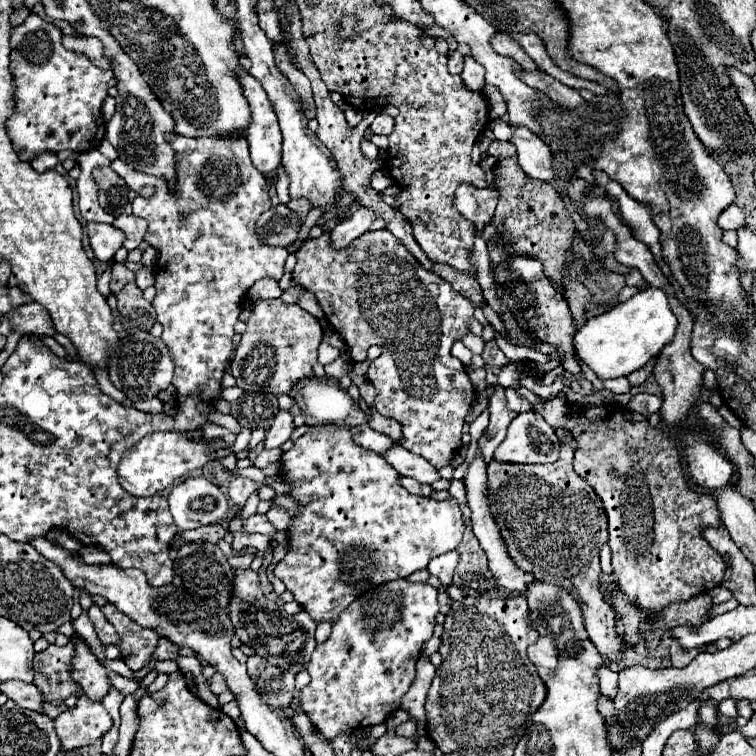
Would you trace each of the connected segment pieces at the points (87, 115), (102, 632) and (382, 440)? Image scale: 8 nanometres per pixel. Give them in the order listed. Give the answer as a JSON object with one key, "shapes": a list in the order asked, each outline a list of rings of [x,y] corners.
{"shapes":[[[[31,12],[31,16],[21,24],[25,26],[25,38],[19,44],[19,50],[11,52],[11,72],[17,86],[15,92],[15,114],[7,122],[7,134],[13,142],[15,152],[21,160],[31,160],[39,152],[61,152],[61,150],[73,150],[73,152],[87,152],[101,144],[105,138],[105,122],[101,116],[101,104],[107,98],[107,88],[115,86],[115,76],[111,70],[97,68],[87,56],[69,52],[61,44],[61,30],[53,24],[45,22],[37,14]]],[[[93,604],[93,606],[87,610],[87,616],[89,616],[91,622],[95,624],[95,632],[97,632],[99,640],[101,640],[103,644],[119,644],[119,638],[117,638],[117,634],[115,634],[115,628],[113,628],[111,622],[103,616],[101,606]]],[[[367,424],[351,426],[349,430],[351,430],[351,434],[353,434],[355,444],[359,444],[359,446],[363,446],[363,448],[379,454],[379,456],[385,456],[385,454],[395,446],[395,442],[393,442],[389,436],[373,430],[373,428],[369,428]]]]}

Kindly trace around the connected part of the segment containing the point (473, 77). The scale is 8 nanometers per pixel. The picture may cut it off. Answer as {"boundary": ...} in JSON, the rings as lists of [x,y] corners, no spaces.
{"boundary":[[[465,56],[465,66],[463,66],[463,72],[461,72],[463,82],[471,90],[483,90],[483,86],[485,86],[485,78],[483,76],[485,76],[483,66],[477,64],[471,56]]]}

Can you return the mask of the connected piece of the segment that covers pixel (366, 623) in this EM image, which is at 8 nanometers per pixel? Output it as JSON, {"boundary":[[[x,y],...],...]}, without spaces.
{"boundary":[[[397,578],[357,596],[331,624],[331,636],[315,646],[307,664],[311,684],[301,690],[301,706],[305,714],[327,740],[359,726],[383,724],[387,716],[401,708],[401,698],[407,694],[417,676],[415,662],[421,656],[421,648],[433,636],[435,616],[439,614],[437,596],[439,592],[427,582]]]}

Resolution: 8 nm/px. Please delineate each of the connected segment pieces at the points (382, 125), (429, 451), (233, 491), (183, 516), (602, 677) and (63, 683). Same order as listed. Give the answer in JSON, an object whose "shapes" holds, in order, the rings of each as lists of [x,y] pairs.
{"shapes":[[[[377,112],[377,116],[371,122],[373,134],[385,134],[389,136],[393,132],[393,118],[387,112]]],[[[387,228],[369,230],[341,250],[331,244],[331,232],[325,230],[319,238],[305,242],[297,250],[293,280],[295,284],[315,294],[319,306],[325,312],[325,318],[349,348],[353,362],[367,360],[369,344],[379,344],[383,348],[381,356],[371,360],[367,370],[367,378],[377,390],[373,410],[381,416],[397,420],[403,426],[401,446],[405,450],[423,456],[437,470],[447,466],[453,454],[461,448],[461,428],[475,400],[475,388],[467,376],[465,366],[449,352],[453,342],[469,334],[473,302],[453,290],[453,286],[447,284],[441,276],[425,270],[419,260]]],[[[237,476],[237,478],[233,478],[233,480],[229,482],[229,498],[233,500],[233,504],[235,504],[237,508],[243,508],[245,502],[247,502],[247,498],[249,498],[249,494],[251,494],[255,488],[257,488],[257,484],[255,484],[253,480],[243,478],[243,476]]],[[[187,478],[169,494],[169,510],[179,530],[201,528],[225,518],[227,498],[207,478]]],[[[605,664],[599,666],[597,670],[599,670],[599,672],[597,672],[597,674],[599,674],[597,678],[599,678],[599,684],[601,684],[601,686],[599,686],[601,692],[607,694],[607,696],[613,700],[613,698],[615,698],[615,690],[617,690],[617,672],[609,670]]],[[[49,644],[47,650],[37,652],[33,660],[35,686],[43,692],[51,704],[61,704],[69,696],[79,696],[81,686],[71,676],[71,662],[75,656],[75,644],[65,646]]]]}

